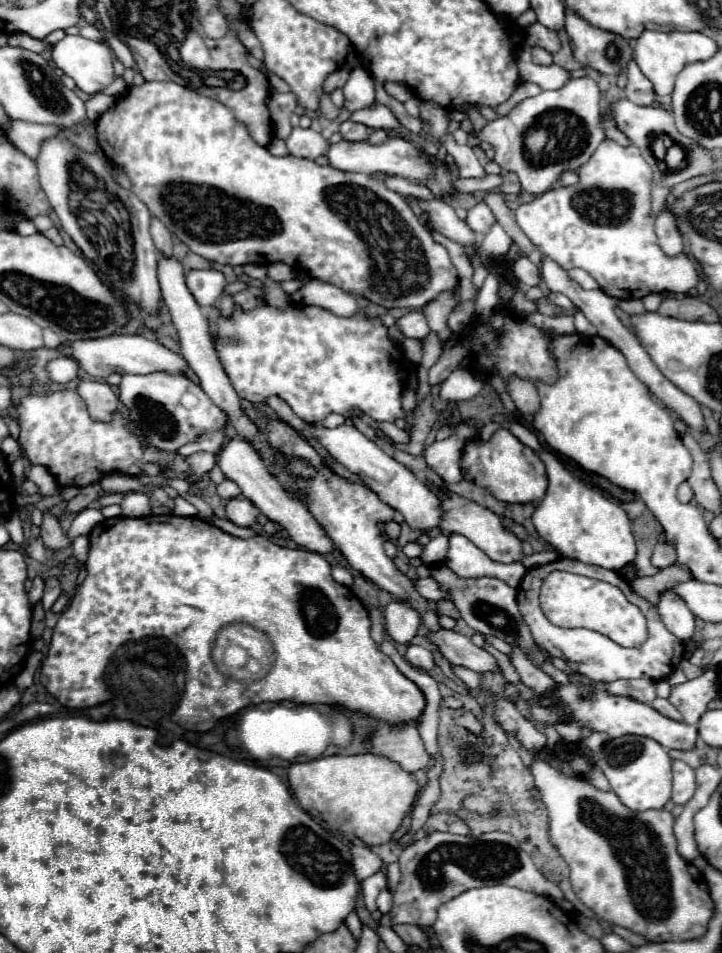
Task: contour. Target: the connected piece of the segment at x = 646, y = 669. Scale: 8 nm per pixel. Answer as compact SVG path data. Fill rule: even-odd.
M562 558L562 560L556 560L556 562L550 562L550 564L544 564L544 566L536 566L536 568L530 568L520 586L518 586L518 606L520 606L520 612L522 612L522 618L524 622L528 624L534 640L538 646L542 646L544 650L548 650L550 656L556 656L556 658L562 658L566 662L578 662L578 672L588 676L590 680L594 682L602 682L602 684L610 684L618 678L648 678L648 680L664 680L668 678L674 668L680 664L682 660L682 654L684 654L684 644L678 642L678 638L674 638L674 634L670 634L666 630L666 626L662 624L662 620L658 618L658 612L656 612L656 606L650 604L648 600L644 600L642 596L634 594L630 584L614 570L606 570L606 568L600 568L600 566L588 566L584 562L578 562L578 560L568 560L568 558ZM552 570L566 570L566 572L574 572L574 574L582 574L582 576L588 576L588 578L596 578L596 580L604 580L604 582L610 582L614 586L618 586L632 604L636 604L642 614L646 616L648 620L648 640L638 646L638 648L624 648L616 642L612 642L608 636L604 634L598 634L598 632L590 632L590 630L578 630L578 628L558 628L558 626L552 626L548 622L548 618L544 616L544 612L540 610L540 604L538 604L538 594L540 594L540 586L544 582L544 578L552 572Z

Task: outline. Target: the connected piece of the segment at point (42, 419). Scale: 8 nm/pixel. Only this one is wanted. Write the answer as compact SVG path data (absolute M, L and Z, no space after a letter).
M52 392L26 396L18 406L20 444L32 464L46 466L60 486L88 486L110 472L142 476L142 462L156 462L162 468L170 464L176 472L190 472L190 466L176 452L142 448L140 440L126 428L120 412L108 424L94 422L78 392Z

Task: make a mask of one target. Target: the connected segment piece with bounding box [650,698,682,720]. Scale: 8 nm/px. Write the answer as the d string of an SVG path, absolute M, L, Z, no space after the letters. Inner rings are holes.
M656 698L656 700L652 700L650 702L650 706L652 708L656 708L660 714L664 714L664 716L668 716L668 718L672 718L672 720L682 720L682 716L680 716L680 712L668 702L668 700L662 700L662 698Z

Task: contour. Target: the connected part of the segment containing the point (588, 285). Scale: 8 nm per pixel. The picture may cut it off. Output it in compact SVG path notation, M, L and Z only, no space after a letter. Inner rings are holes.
M572 268L572 270L568 270L568 274L570 274L570 278L572 278L574 282L578 282L584 290L596 290L596 288L598 288L598 282L596 282L586 270L582 270L582 268Z

